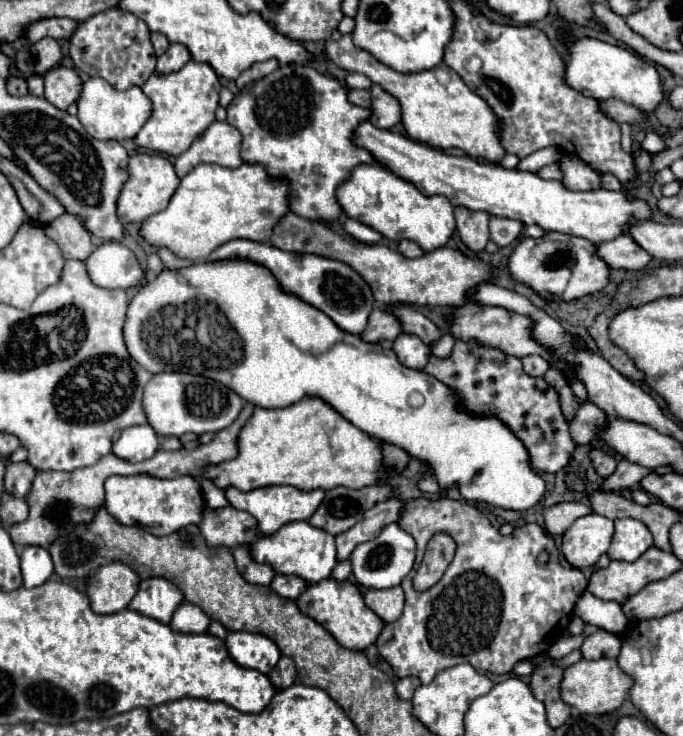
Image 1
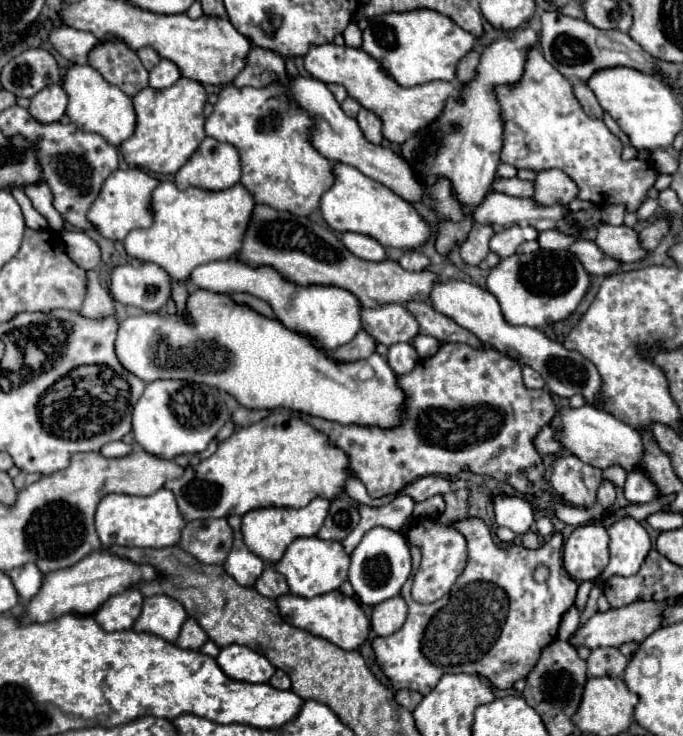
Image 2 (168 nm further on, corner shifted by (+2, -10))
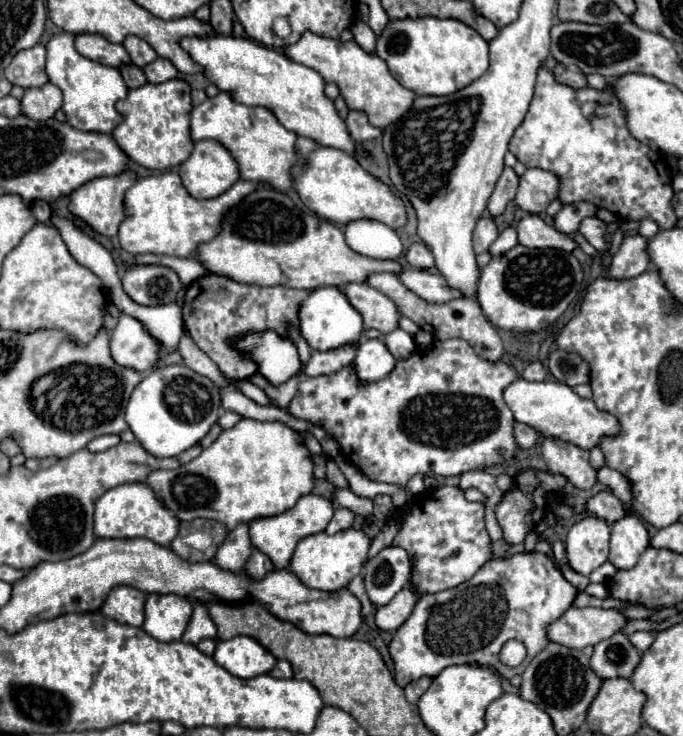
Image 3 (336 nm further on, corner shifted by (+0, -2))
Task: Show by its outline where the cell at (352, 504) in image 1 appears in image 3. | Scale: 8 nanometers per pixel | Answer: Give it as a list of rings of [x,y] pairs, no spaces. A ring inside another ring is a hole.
[[[337,508],[335,510],[335,516],[333,516],[333,520],[331,520],[331,524],[327,526],[327,534],[335,534],[335,532],[341,532],[341,530],[347,530],[347,528],[351,528],[351,524],[353,524],[353,512],[351,510],[347,510],[347,508]]]

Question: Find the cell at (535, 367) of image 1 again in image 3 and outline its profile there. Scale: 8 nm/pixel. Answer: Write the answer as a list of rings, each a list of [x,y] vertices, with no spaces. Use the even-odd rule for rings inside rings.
[[[531,362],[525,368],[525,372],[523,372],[523,378],[531,380],[531,382],[541,382],[541,380],[545,380],[545,376],[547,376],[547,372],[545,372],[545,368],[543,368],[541,362]]]

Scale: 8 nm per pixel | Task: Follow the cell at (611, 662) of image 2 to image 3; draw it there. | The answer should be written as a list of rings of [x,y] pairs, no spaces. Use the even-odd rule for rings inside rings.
[[[621,632],[599,642],[591,656],[591,668],[601,680],[631,678],[641,662],[641,652]]]

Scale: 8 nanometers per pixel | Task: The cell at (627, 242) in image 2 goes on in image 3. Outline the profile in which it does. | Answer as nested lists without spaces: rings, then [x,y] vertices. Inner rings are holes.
[[[589,216],[585,220],[581,220],[579,224],[579,232],[585,236],[585,240],[595,246],[599,252],[603,252],[605,248],[609,248],[609,244],[605,242],[605,222],[601,222],[595,216]]]

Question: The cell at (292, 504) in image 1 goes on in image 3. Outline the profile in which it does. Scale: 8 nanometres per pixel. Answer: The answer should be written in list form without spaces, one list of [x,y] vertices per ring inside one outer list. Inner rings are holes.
[[[305,494],[297,500],[297,504],[277,516],[269,516],[269,518],[257,518],[249,524],[249,534],[251,534],[251,542],[257,550],[265,552],[269,556],[269,560],[273,560],[273,566],[277,570],[283,570],[289,566],[291,556],[295,552],[295,546],[301,538],[323,532],[329,524],[329,520],[333,518],[333,504],[327,498],[321,496],[313,496],[313,494]]]

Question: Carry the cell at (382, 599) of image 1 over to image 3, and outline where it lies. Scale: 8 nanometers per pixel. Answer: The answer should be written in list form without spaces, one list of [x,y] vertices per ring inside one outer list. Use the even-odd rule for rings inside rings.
[[[403,588],[389,604],[377,608],[375,612],[377,626],[385,632],[395,632],[409,618],[409,614],[415,608],[415,602],[417,602],[417,596],[409,588]]]

